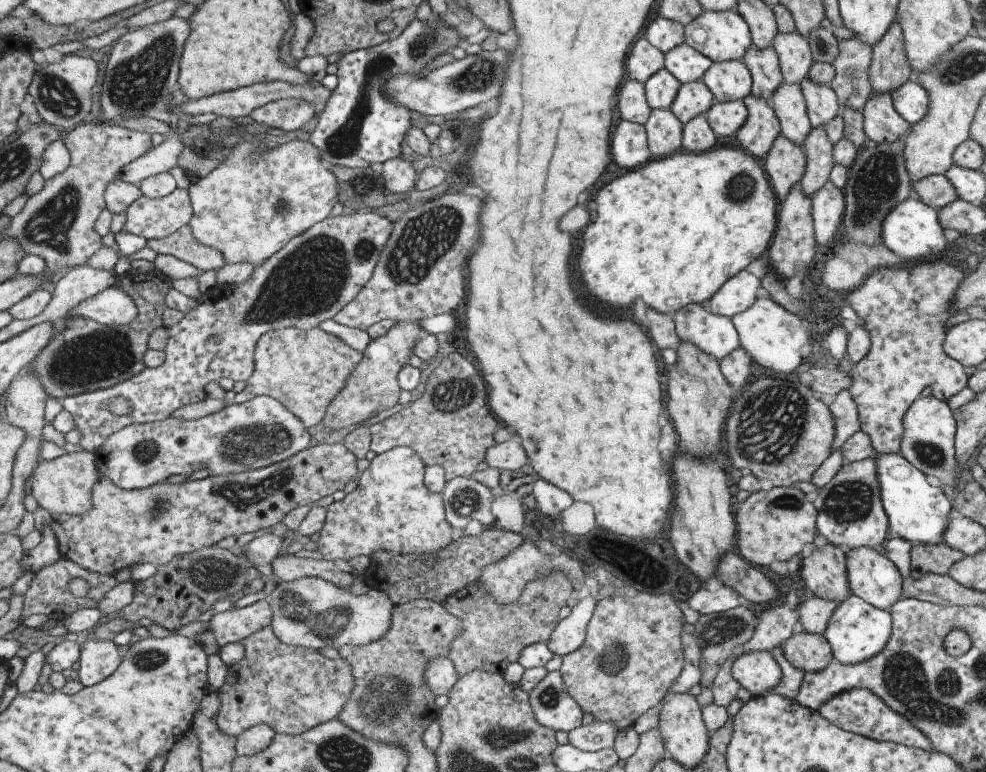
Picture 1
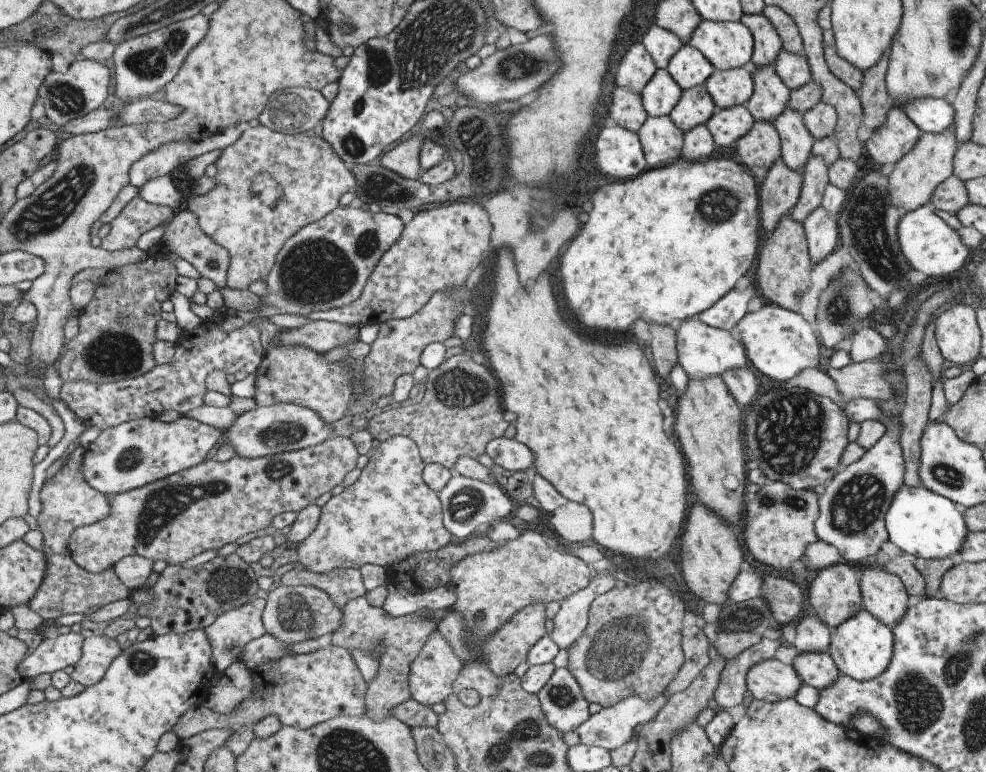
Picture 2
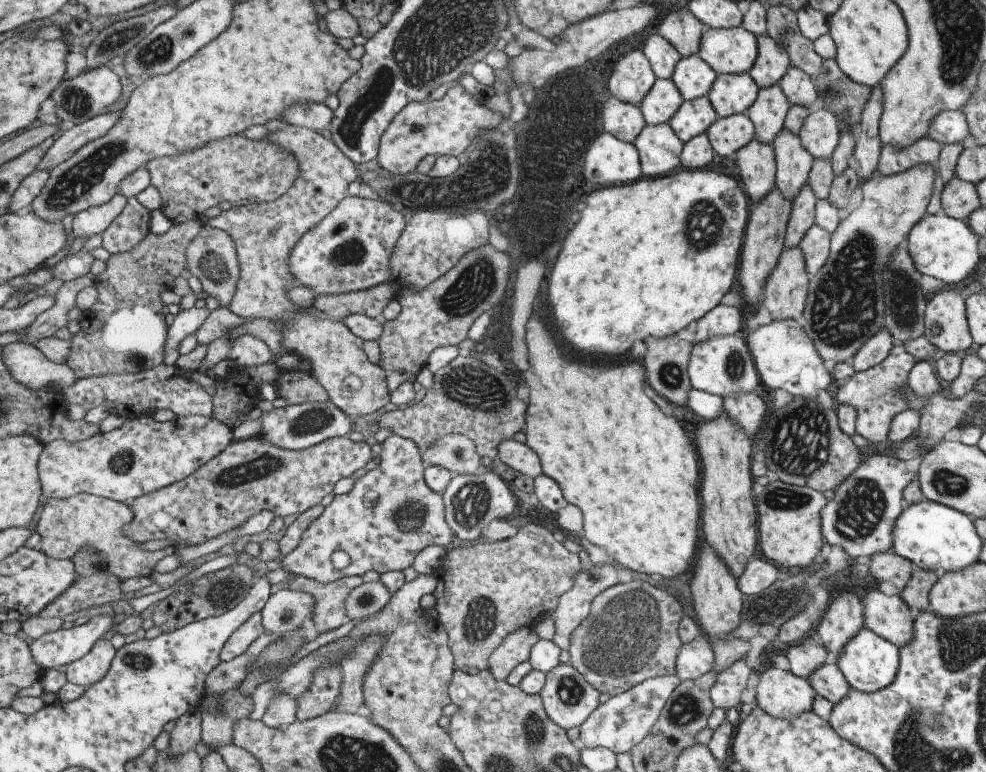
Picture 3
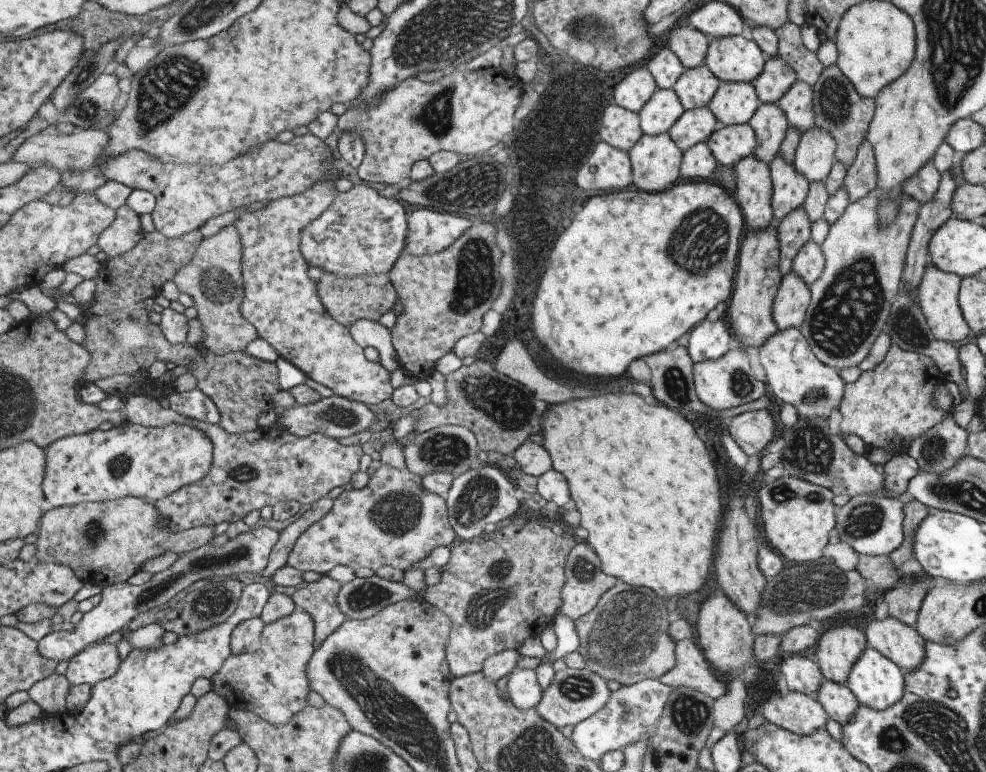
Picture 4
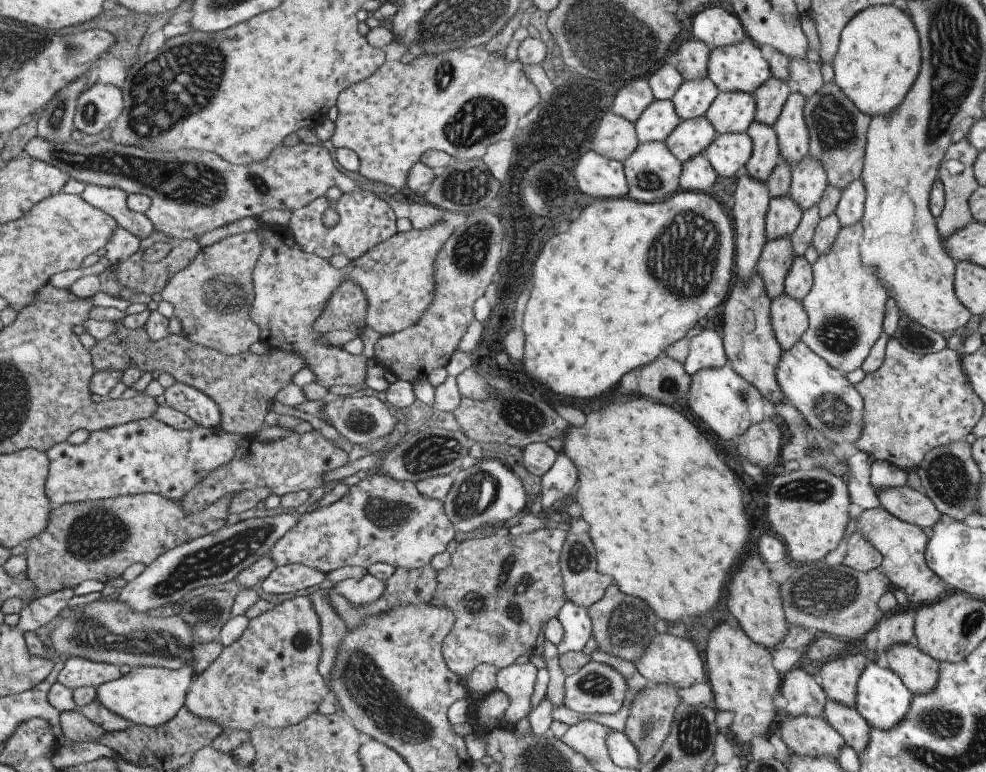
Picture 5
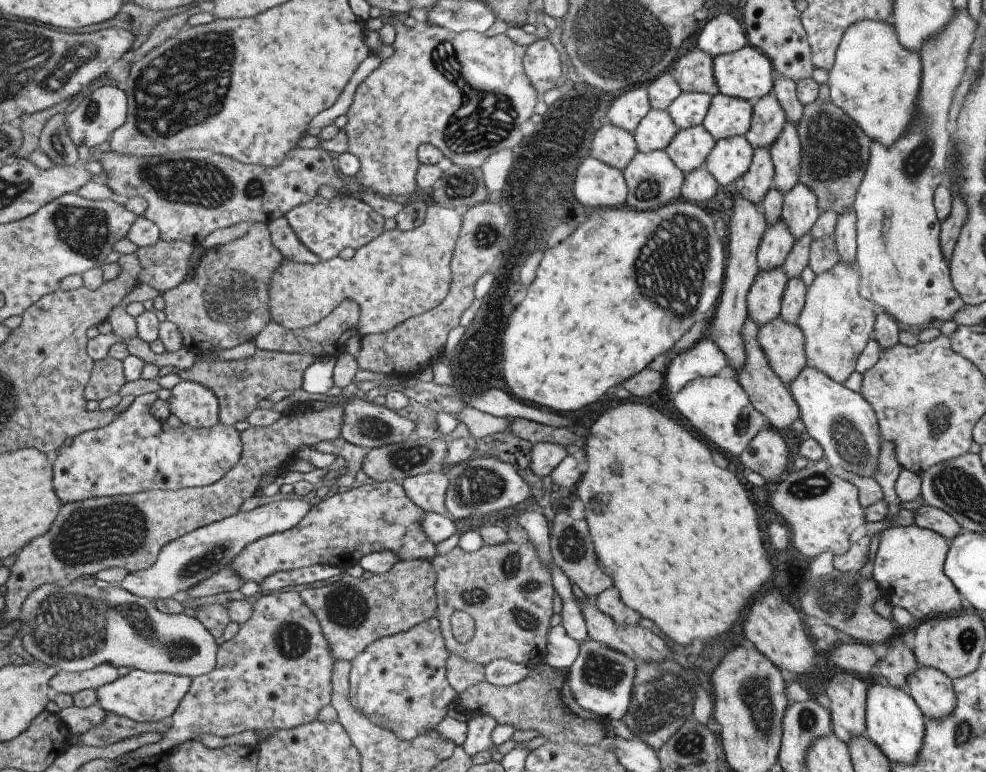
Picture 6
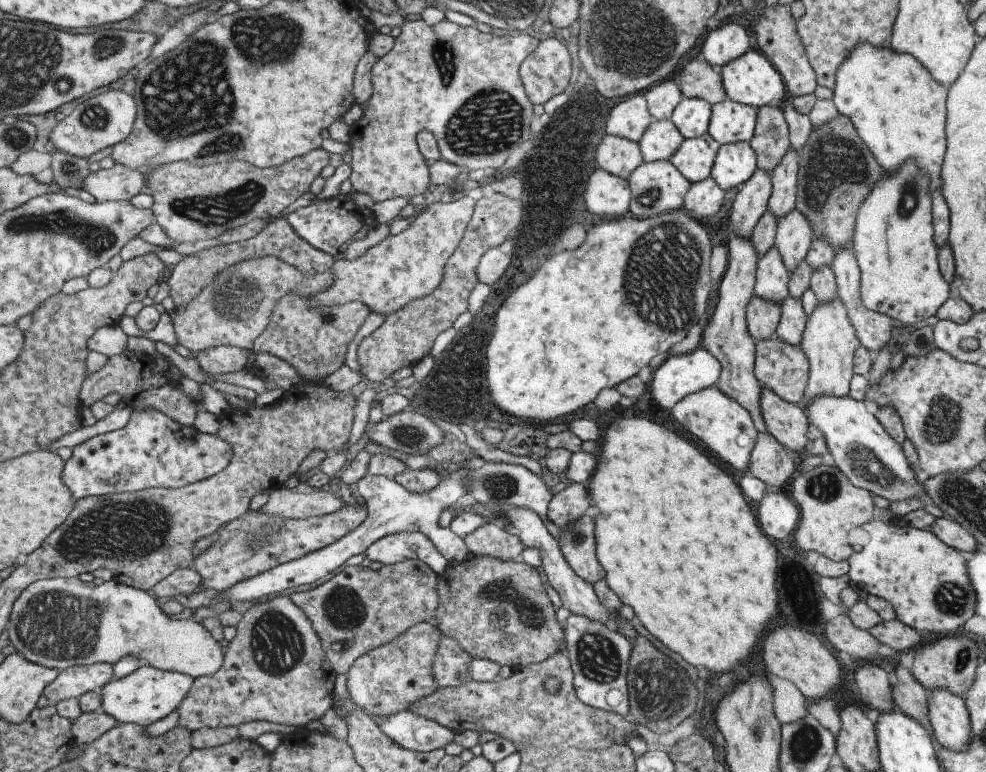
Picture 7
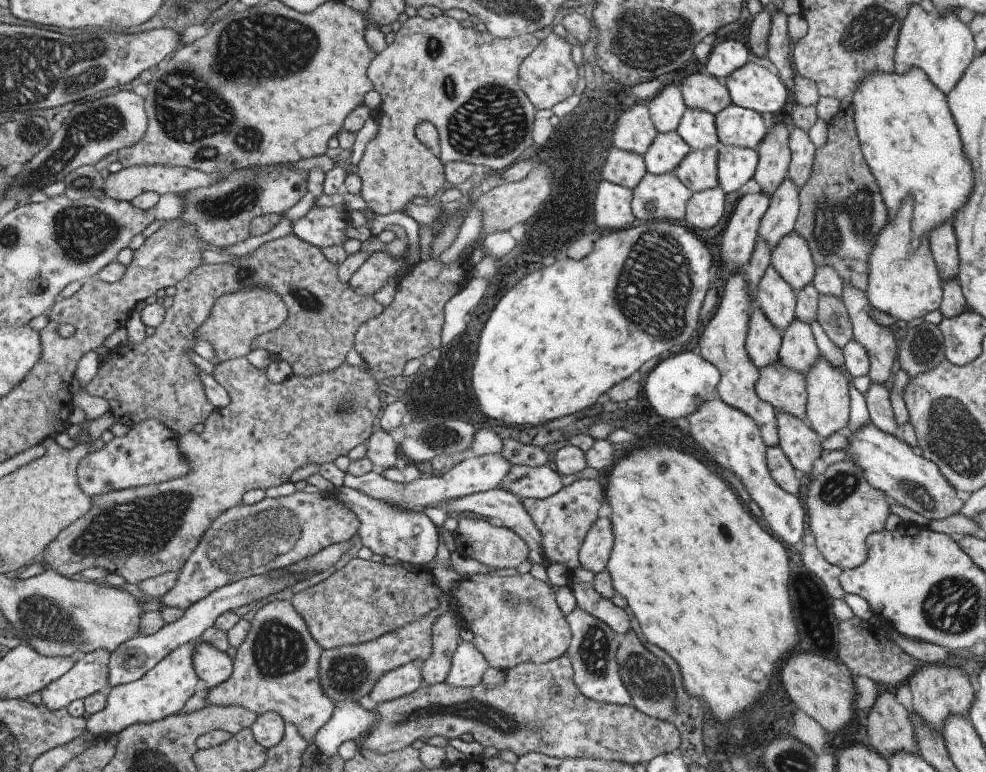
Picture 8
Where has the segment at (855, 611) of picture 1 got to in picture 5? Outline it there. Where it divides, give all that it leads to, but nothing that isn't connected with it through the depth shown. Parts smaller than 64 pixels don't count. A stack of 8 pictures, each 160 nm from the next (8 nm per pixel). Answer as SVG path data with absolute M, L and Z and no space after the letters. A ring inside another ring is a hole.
M871 656L858 675L854 710L863 718L869 728L893 730L895 726L899 726L899 722L903 722L903 718L909 712L912 703L912 694L899 680L899 677L891 672L889 667L877 666L875 658Z

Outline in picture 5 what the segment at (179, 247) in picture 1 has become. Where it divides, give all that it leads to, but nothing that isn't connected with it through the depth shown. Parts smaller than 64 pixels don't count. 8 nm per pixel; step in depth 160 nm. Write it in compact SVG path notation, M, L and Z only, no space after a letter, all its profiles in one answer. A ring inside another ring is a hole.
M257 221L257 226L249 232L236 234L228 236L215 244L208 247L202 247L198 252L198 255L191 261L191 264L179 271L173 278L168 282L168 284L163 288L162 296L163 300L169 302L174 307L173 314L179 318L182 326L183 333L191 342L198 345L205 345L206 347L211 347L212 349L217 349L226 355L238 355L250 350L250 348L256 343L262 340L262 330L259 325L250 317L250 308L254 304L254 270L257 268L259 260L261 260L262 250L265 249L265 239L262 238L262 228L265 226L263 222Z

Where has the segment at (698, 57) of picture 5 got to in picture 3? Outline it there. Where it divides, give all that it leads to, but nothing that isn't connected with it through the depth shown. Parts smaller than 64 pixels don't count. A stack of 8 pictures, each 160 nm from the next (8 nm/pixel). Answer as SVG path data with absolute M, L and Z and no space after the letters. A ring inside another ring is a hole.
M688 9L671 10L659 22L657 33L667 39L680 57L696 54L705 26Z

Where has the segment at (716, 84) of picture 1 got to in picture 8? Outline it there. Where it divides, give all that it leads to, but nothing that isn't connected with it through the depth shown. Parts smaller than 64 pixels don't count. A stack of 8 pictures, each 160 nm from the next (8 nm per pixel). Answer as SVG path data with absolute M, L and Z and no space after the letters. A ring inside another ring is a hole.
M733 103L714 114L714 125L721 146L750 148L755 151L766 133L758 112Z

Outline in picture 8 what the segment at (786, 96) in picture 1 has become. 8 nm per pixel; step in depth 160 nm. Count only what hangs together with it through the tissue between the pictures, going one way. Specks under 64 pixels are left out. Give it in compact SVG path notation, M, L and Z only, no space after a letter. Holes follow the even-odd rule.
M769 264L755 287L754 304L779 332L783 332L794 319L794 295L793 288Z

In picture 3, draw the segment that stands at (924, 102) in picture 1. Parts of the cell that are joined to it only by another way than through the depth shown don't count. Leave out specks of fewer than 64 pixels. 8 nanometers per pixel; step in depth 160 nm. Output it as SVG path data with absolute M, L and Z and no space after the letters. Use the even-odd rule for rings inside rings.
M960 110L943 111L931 117L928 137L940 145L949 143L970 144L968 126Z

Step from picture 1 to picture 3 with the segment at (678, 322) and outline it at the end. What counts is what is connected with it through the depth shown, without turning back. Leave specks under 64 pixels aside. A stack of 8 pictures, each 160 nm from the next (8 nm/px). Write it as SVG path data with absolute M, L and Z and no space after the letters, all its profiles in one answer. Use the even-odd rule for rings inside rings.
M743 333L717 335L691 344L686 373L691 387L721 398L729 393L752 392L759 382L750 350L743 339Z

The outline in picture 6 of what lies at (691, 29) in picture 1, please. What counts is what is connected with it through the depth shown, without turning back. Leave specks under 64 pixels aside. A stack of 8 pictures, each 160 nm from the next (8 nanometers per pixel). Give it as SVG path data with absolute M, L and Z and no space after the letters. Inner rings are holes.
M749 44L739 50L713 57L712 73L719 93L750 102L771 92L775 74L770 60Z

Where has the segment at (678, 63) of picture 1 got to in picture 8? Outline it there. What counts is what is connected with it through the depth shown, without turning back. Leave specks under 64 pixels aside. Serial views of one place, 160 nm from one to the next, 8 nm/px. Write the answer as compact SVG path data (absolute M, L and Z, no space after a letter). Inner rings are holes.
M686 107L675 131L689 146L690 150L719 146L714 115L709 111Z

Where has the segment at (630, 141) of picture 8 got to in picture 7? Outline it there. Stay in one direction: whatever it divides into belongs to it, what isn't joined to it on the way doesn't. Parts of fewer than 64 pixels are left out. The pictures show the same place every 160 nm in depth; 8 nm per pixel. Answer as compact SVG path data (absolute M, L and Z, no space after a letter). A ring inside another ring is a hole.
M630 94L609 110L605 134L637 143L652 119L644 95Z

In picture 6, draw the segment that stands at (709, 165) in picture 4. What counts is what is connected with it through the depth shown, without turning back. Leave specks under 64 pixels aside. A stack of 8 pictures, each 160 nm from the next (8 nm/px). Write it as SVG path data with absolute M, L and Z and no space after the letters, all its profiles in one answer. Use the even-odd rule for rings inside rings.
M699 165L697 169L684 174L680 198L704 206L705 202L717 192L717 186L718 182L711 173L704 166Z

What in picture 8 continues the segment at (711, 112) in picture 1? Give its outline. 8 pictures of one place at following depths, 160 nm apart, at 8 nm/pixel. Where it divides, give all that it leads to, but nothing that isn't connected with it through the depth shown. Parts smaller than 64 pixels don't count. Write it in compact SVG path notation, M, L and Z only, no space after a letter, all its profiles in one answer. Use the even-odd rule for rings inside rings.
M717 147L716 171L718 187L724 192L737 192L754 176L758 154L750 148Z

